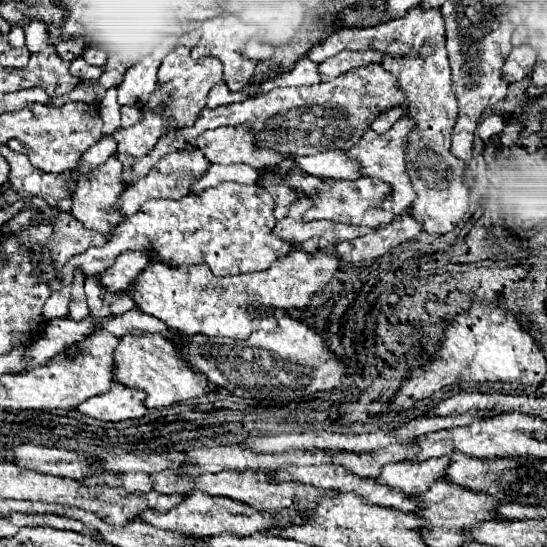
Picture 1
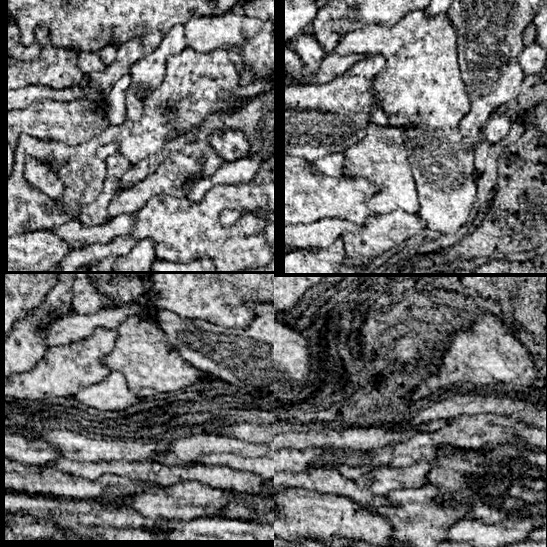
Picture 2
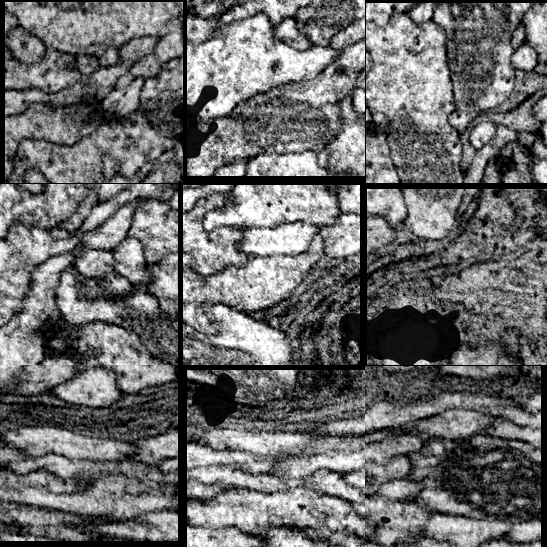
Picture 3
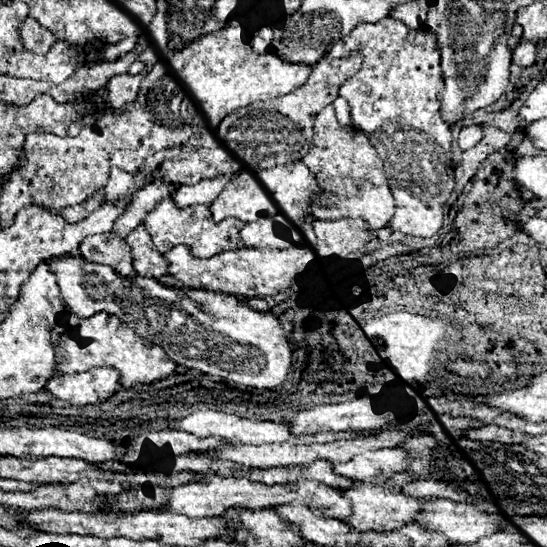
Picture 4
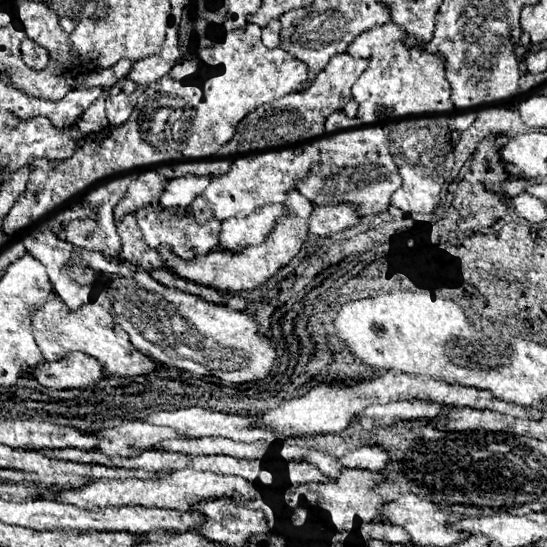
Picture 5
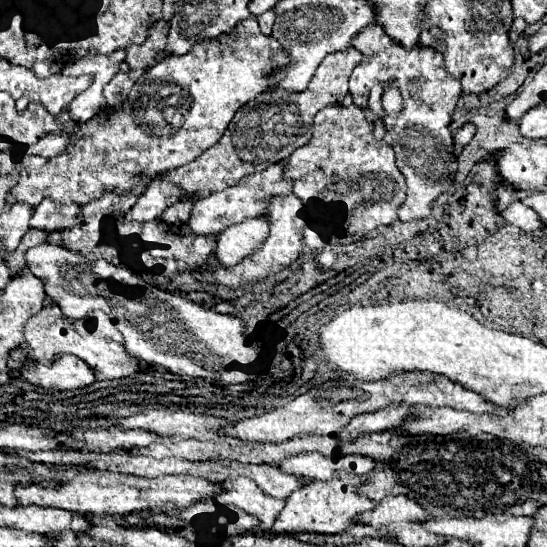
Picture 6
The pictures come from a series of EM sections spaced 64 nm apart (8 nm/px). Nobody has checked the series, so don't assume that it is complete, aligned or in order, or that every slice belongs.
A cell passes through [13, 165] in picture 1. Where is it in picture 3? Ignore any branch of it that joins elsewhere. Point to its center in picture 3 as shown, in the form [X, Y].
[34, 178]

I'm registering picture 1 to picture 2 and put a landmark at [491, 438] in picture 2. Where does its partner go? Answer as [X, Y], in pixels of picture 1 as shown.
[492, 435]

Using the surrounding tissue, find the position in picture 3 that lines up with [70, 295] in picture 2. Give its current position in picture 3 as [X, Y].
[60, 305]

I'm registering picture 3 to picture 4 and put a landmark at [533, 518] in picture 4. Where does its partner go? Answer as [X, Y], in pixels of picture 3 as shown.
[534, 513]

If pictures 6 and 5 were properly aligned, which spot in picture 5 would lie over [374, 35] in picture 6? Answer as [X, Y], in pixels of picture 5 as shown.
[377, 43]

